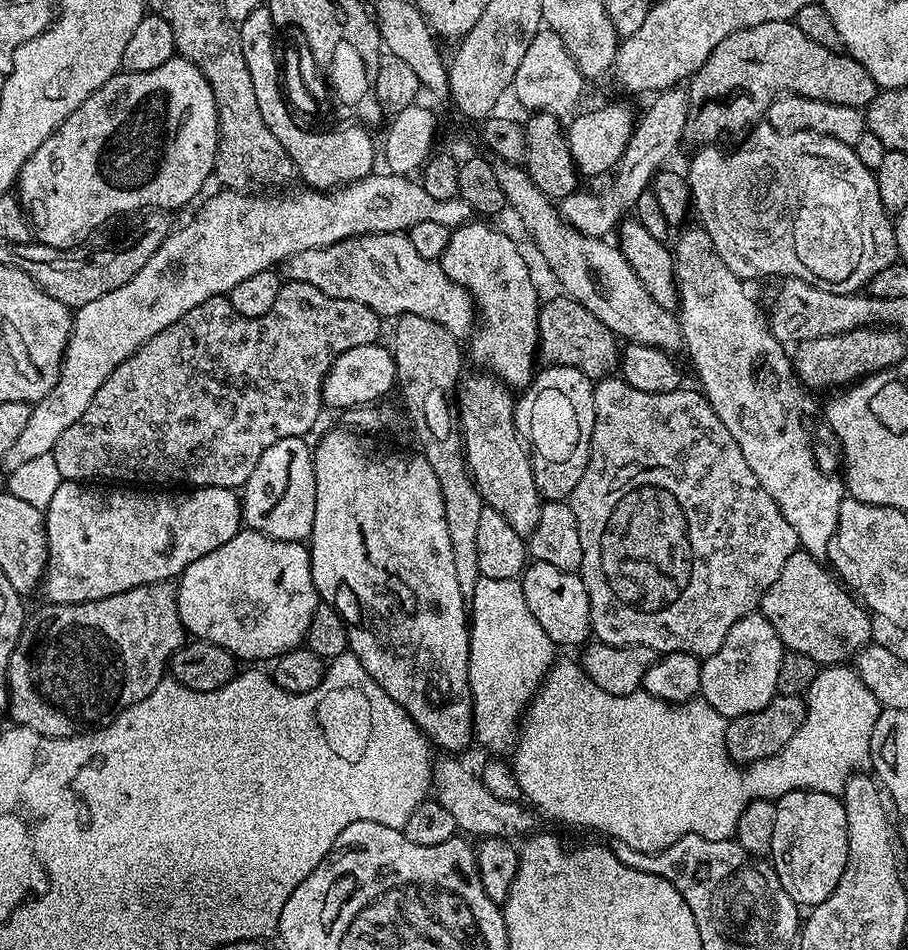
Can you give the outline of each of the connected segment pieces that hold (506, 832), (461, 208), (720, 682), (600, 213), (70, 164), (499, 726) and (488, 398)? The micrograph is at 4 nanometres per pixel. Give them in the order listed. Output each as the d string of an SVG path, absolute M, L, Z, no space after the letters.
M440 758L432 766L432 788L434 799L446 810L450 810L457 829L469 837L483 838L485 836L503 836L505 838L524 838L537 827L537 813L531 807L514 801L503 801L494 798L490 791L486 790L482 780L475 771L463 768L456 758Z
M371 174L364 176L352 184L337 186L331 190L317 190L311 186L300 186L297 192L284 190L279 194L249 194L247 191L220 190L217 196L210 197L197 210L196 217L189 224L184 224L181 228L179 225L175 230L168 233L168 237L162 242L162 246L158 246L158 250L154 250L154 254L146 262L146 266L142 266L142 270L138 270L138 274L134 274L134 278L130 278L130 282L126 282L126 286L118 286L118 290L110 290L110 294L102 294L102 298L94 298L94 302L86 302L86 306L75 309L72 333L64 351L64 361L58 374L58 382L54 382L54 390L50 390L50 394L46 394L46 398L36 401L30 414L30 422L26 422L26 427L22 429L22 435L18 438L18 442L14 442L14 446L10 446L6 458L2 461L3 467L11 470L22 466L22 462L30 462L33 458L42 458L42 454L51 452L53 446L58 442L58 438L62 438L62 433L65 430L70 430L70 426L74 426L74 422L78 422L78 418L82 418L82 414L86 414L86 406L90 406L90 398L94 398L94 394L98 394L98 386L102 386L102 382L106 382L106 378L110 378L112 371L118 366L122 366L122 362L126 362L126 358L130 358L130 354L134 354L147 340L154 338L154 334L166 330L166 326L174 326L174 322L178 322L178 318L182 318L182 314L186 314L186 310L194 310L194 306L198 306L198 302L206 302L206 298L227 294L231 288L238 286L238 282L244 281L245 278L250 278L250 274L269 271L273 266L276 266L279 260L281 262L287 261L289 258L298 255L302 250L318 250L319 248L325 248L331 244L348 240L352 236L366 236L374 232L407 233L409 228L418 226L418 222L438 222L441 226L454 229L462 227L473 219L472 207L462 199L434 198L431 194L426 194L426 190L420 185L419 179L393 176L391 174L383 175Z
M759 611L738 618L738 622L730 626L726 642L722 642L714 654L703 657L700 665L700 696L725 718L762 710L762 706L778 695L778 666L782 666L785 651L774 626L770 626L768 619Z
M680 86L674 88L665 88L663 92L653 95L651 97L651 100L652 100L652 105L650 105L649 108L645 110L644 117L642 117L641 120L639 117L639 119L635 121L632 130L632 137L630 138L630 142L626 146L626 150L622 154L622 158L620 159L618 167L615 169L611 184L607 185L607 187L605 187L603 190L600 190L600 193L596 192L588 193L588 192L583 192L583 190L577 190L575 192L571 192L564 200L559 201L558 207L560 209L560 215L564 217L564 223L568 224L574 230L578 230L579 232L581 232L582 234L586 234L587 236L599 236L601 238L611 237L610 235L611 232L613 235L613 233L617 231L620 221L625 219L625 216L628 213L631 213L633 209L635 209L636 203L638 202L638 198L640 197L640 195L642 195L642 193L644 192L649 191L653 178L656 177L657 172L661 171L661 169L663 169L665 165L667 165L664 163L666 163L667 160L671 158L672 151L674 151L675 148L679 146L680 139L683 138L684 132L686 136L686 129L689 127L690 124L690 101L688 99L687 91L685 91L685 89Z
M177 54L162 66L158 66L158 70L146 70L145 72L121 70L115 76L110 77L98 90L94 90L94 94L90 94L90 98L86 98L86 102L82 102L82 106L78 106L78 110L74 110L74 114L70 114L66 118L66 122L62 122L62 126L56 129L55 134L46 138L46 142L42 142L42 146L38 146L38 150L34 150L34 154L21 166L20 176L17 177L14 185L14 192L25 216L32 225L35 243L45 244L51 248L76 250L83 245L80 243L87 236L94 235L107 220L112 220L115 216L122 215L123 212L136 212L139 208L173 210L172 208L180 208L183 204L190 203L203 190L204 183L208 179L210 181L213 179L219 141L220 123L218 122L214 90L210 86L210 82L206 82L206 78L202 74L202 70L198 70L198 66L194 66L188 60L183 60Z
M480 577L478 586L474 586L474 594L470 597L470 662L468 677L472 691L472 730L475 743L485 744L492 754L504 754L509 751L514 740L514 733L524 715L525 708L536 695L536 689L544 680L544 675L552 666L554 645L546 630L538 626L538 618L530 614L530 606L526 606L526 598L522 594L519 579Z
M472 370L469 374L461 375L458 381L458 387L456 390L456 406L460 413L460 433L464 439L464 458L468 463L468 470L472 475L472 481L476 483L476 489L480 491L480 497L483 498L485 505L494 510L498 510L498 514L502 514L502 518L506 518L506 523L510 525L518 535L525 538L530 537L534 534L534 526L538 526L538 517L542 514L542 497L538 486L534 482L534 474L532 473L532 457L529 449L526 447L525 441L522 439L520 432L516 428L516 406L514 403L513 393L510 391L508 385L496 376L492 375L487 370Z

